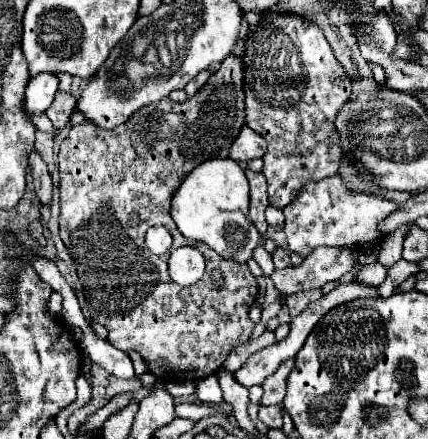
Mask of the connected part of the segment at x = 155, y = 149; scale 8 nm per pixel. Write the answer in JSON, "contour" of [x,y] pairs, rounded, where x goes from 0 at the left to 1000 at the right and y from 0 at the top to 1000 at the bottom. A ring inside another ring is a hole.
{"contour":[[[554,114],[554,118],[535,123],[535,128],[516,141],[512,159],[488,178],[484,196],[474,196],[456,219],[437,223],[432,232],[404,232],[404,228],[395,228],[395,223],[381,223],[381,228],[367,232],[367,241],[348,241],[348,237],[343,237],[343,241],[325,246],[292,282],[278,282],[278,287],[269,287],[269,292],[259,292],[259,296],[245,296],[245,292],[236,292],[236,287],[227,287],[227,282],[217,282],[217,278],[180,282],[180,287],[171,287],[171,292],[161,296],[157,314],[143,323],[143,337],[138,337],[138,387],[143,387],[143,410],[138,410],[138,465],[143,465],[138,515],[143,515],[143,547],[147,547],[147,556],[157,560],[166,588],[171,588],[171,597],[175,597],[185,638],[189,638],[189,647],[194,647],[194,656],[199,656],[199,679],[203,679],[203,697],[208,697],[208,715],[213,715],[213,724],[217,724],[222,733],[231,733],[231,738],[241,738],[241,743],[250,747],[250,756],[255,756],[250,774],[255,774],[269,793],[278,793],[278,797],[287,797],[287,802],[325,802],[329,815],[334,815],[339,829],[343,829],[343,843],[348,843],[357,856],[362,856],[362,852],[409,852],[409,856],[362,856],[362,861],[376,866],[376,870],[395,870],[395,866],[400,866],[400,870],[428,870],[432,861],[484,861],[484,856],[502,852],[502,847],[521,834],[530,806],[535,806],[544,793],[554,793],[558,784],[582,779],[586,752],[596,747],[596,738],[591,738],[591,729],[577,720],[577,711],[582,711],[582,697],[596,688],[605,661],[600,661],[600,638],[596,638],[596,629],[582,620],[577,601],[554,601],[554,597],[540,597],[540,592],[530,597],[530,592],[521,592],[512,579],[502,579],[484,556],[456,551],[456,547],[442,547],[442,542],[423,538],[423,528],[409,519],[409,506],[404,506],[400,492],[395,492],[400,437],[409,437],[409,428],[418,424],[423,401],[432,401],[446,383],[456,383],[460,374],[470,374],[470,369],[484,364],[484,360],[502,360],[502,355],[530,360],[544,319],[554,314],[554,305],[563,301],[563,292],[568,292],[568,282],[572,282],[572,210],[568,210],[568,173],[572,173],[568,164],[572,164],[572,159],[568,159],[568,128],[572,128],[572,114]],[[362,510],[376,510],[376,515],[386,515],[386,519],[400,524],[400,533],[404,533],[404,560],[400,560],[400,569],[409,569],[414,560],[432,560],[432,556],[437,556],[437,560],[456,560],[456,565],[470,569],[470,579],[479,583],[479,597],[484,597],[484,615],[479,615],[479,629],[474,629],[474,638],[470,638],[465,647],[451,647],[446,656],[418,656],[418,651],[395,633],[395,620],[390,620],[395,574],[381,579],[381,583],[362,583],[362,579],[353,579],[353,574],[339,565],[339,556],[334,556],[334,533],[339,533],[339,524],[343,524],[348,515],[362,515]],[[498,615],[516,615],[516,620],[521,620],[521,642],[516,642],[516,651],[502,651],[502,642],[498,642],[498,633],[493,633]]]}

